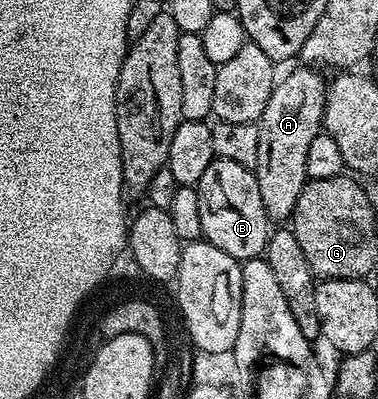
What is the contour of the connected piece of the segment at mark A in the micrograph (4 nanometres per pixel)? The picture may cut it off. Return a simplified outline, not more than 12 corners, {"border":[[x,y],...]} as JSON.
{"border":[[275,82],[252,170],[270,221],[289,220],[323,130],[328,83]]}

